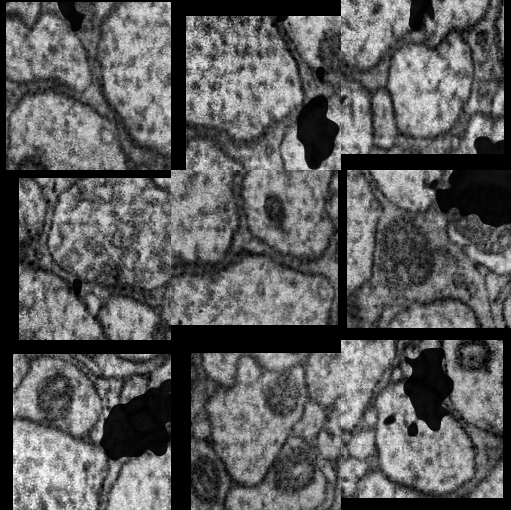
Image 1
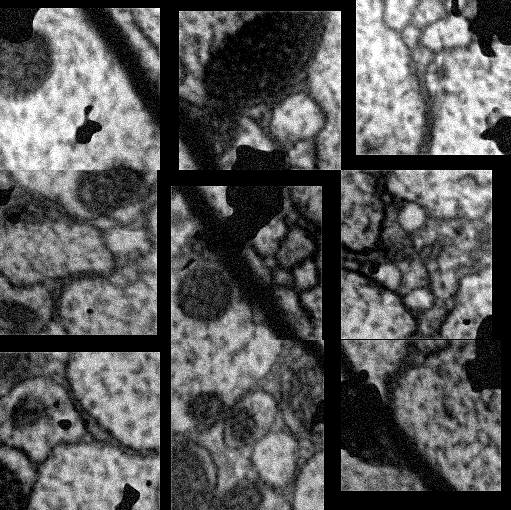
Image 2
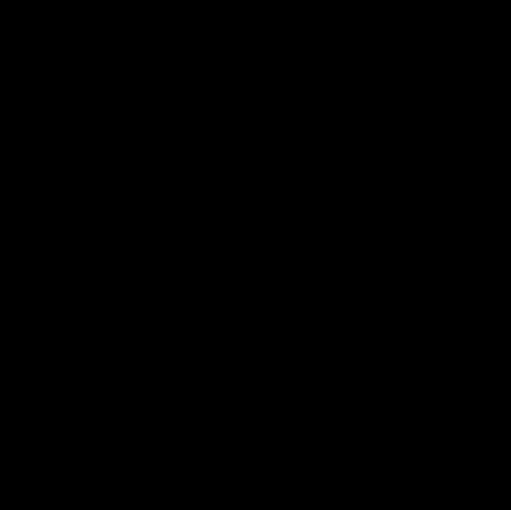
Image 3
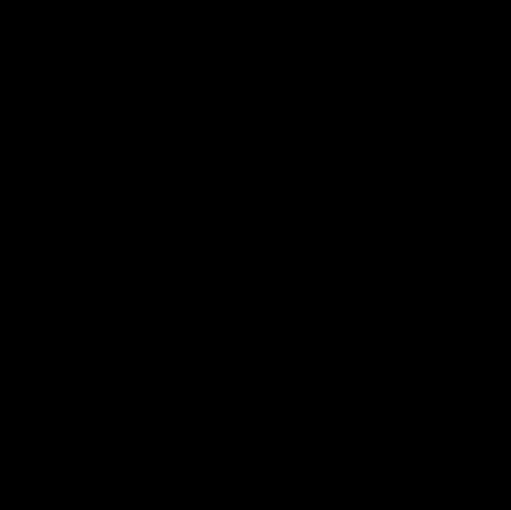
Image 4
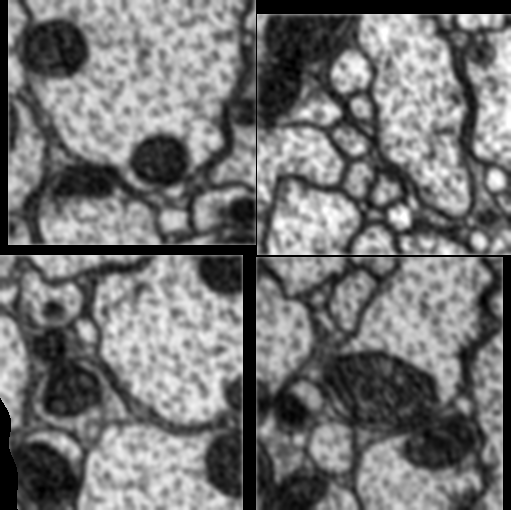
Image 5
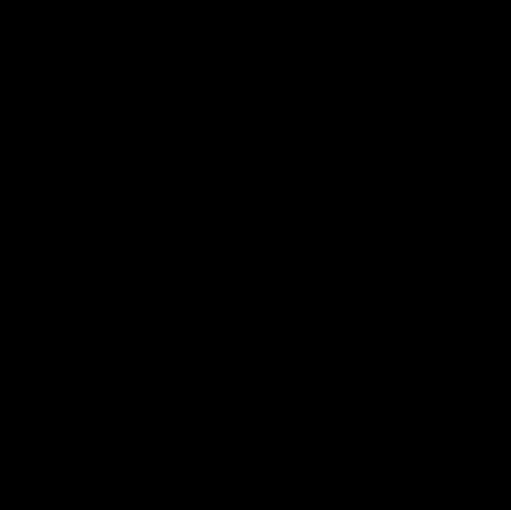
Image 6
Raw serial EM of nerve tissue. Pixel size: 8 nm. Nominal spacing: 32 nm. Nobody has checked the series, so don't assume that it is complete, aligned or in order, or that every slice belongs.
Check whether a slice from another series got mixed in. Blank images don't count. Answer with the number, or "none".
1

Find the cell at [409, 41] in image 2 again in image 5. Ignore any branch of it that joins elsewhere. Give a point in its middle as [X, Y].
[446, 20]

